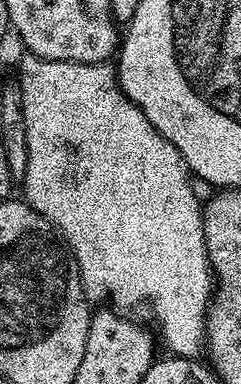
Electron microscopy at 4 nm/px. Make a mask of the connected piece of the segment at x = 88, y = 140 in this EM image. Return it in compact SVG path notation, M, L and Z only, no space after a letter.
M27 54L19 61L17 71L28 148L28 165L25 166L25 174L21 179L24 192L22 195L26 203L43 215L65 241L79 268L83 293L88 301L96 302L95 300L103 300L108 296L116 304L112 305L124 313L148 312L149 315L155 316L155 324L159 327L158 339L161 344L163 339L163 344L171 356L198 357L198 352L202 353L205 348L205 321L207 306L213 295L213 273L207 257L207 248L203 245L203 210L201 203L193 196L190 186L192 175L187 171L187 163L181 158L177 146L165 139L155 129L153 122L149 122L149 118L145 118L145 114L141 114L136 104L121 91L114 63L82 64L76 60L40 60L38 56Z

